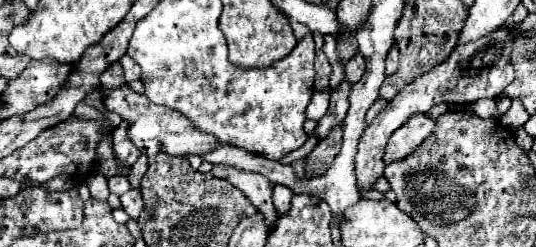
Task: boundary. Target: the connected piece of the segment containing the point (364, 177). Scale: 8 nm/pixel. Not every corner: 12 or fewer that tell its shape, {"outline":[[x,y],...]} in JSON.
{"outline":[[500,28],[462,44],[402,88],[364,130],[358,190],[382,176],[384,148],[414,112],[498,98],[514,80]]}

